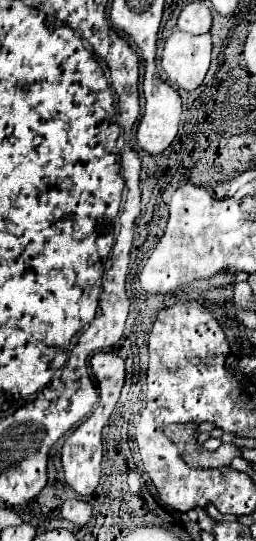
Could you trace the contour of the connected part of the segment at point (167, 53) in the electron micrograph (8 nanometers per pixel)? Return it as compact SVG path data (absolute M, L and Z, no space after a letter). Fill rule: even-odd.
M177 31L165 41L161 65L167 77L185 91L197 89L211 63L211 35L191 35Z

